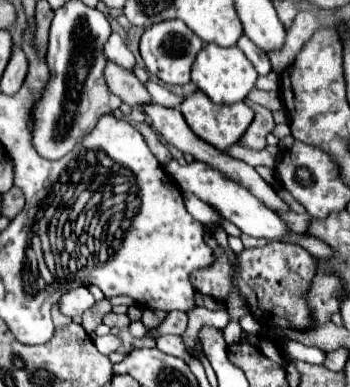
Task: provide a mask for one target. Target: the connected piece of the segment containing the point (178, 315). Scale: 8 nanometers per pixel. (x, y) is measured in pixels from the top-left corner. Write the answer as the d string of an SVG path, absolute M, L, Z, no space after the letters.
M169 311L165 321L159 325L159 335L171 333L171 335L183 335L187 329L187 315L183 311Z

